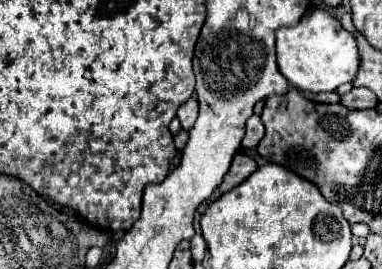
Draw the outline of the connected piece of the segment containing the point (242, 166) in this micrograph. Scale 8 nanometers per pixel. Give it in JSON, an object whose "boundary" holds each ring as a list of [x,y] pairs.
{"boundary":[[[239,152],[239,154],[233,158],[233,164],[231,164],[227,176],[223,178],[219,190],[221,190],[221,192],[229,192],[229,190],[233,190],[233,188],[239,186],[251,172],[255,172],[255,168],[257,168],[255,160],[253,160],[249,154]]]}

